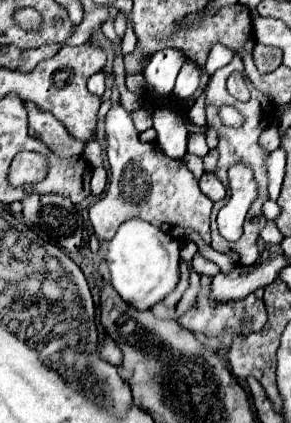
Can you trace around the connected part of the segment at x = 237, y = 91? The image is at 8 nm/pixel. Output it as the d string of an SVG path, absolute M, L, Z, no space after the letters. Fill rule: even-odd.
M234 72L229 76L227 89L239 101L247 102L250 99L250 92L247 88L245 78L239 72Z

